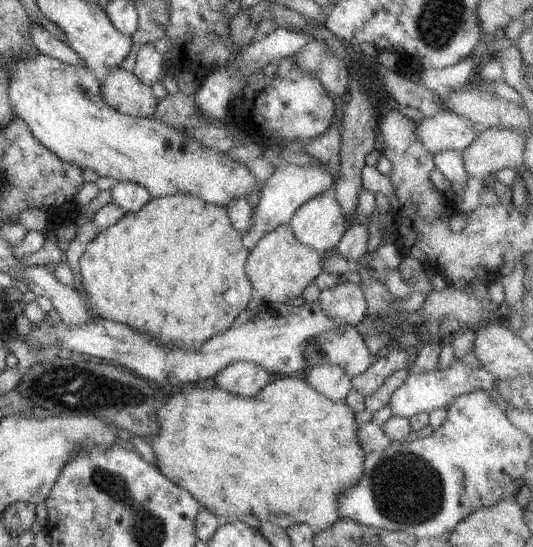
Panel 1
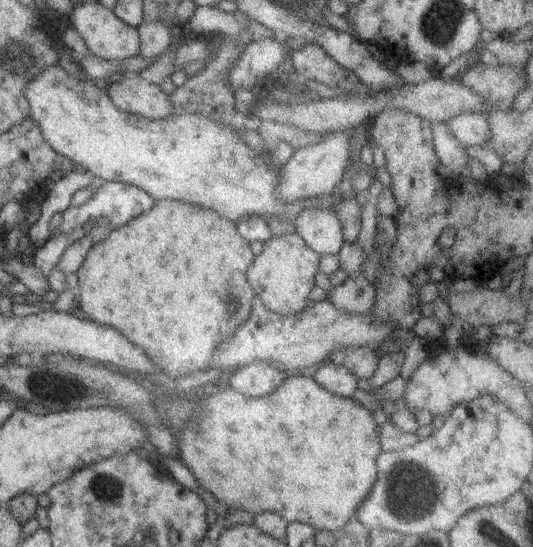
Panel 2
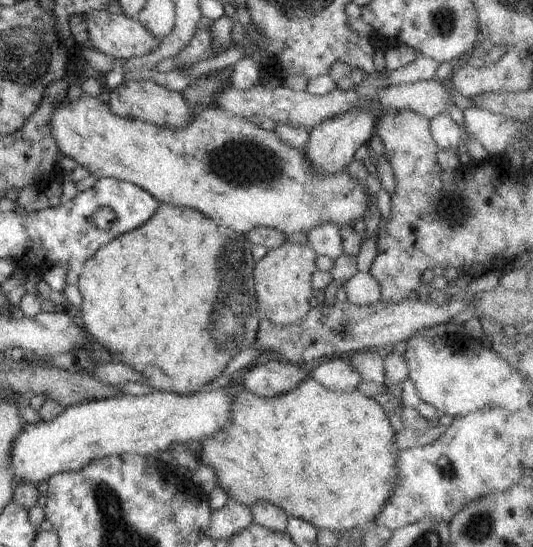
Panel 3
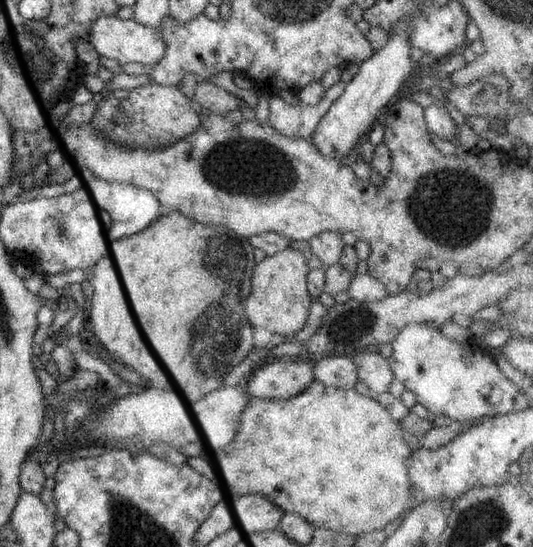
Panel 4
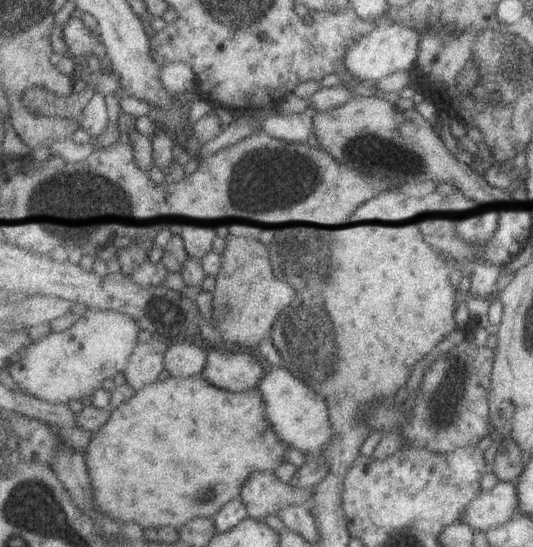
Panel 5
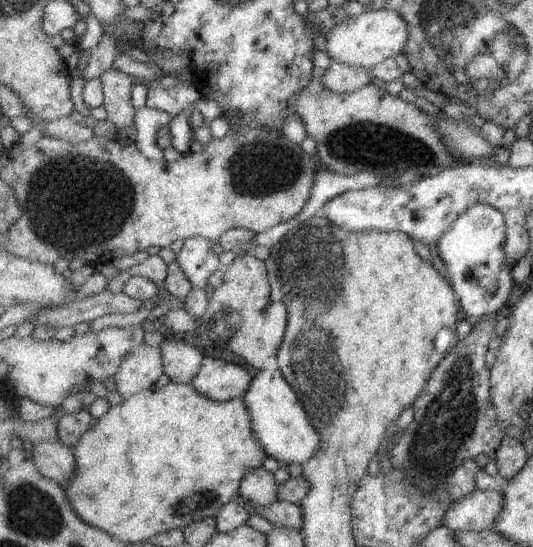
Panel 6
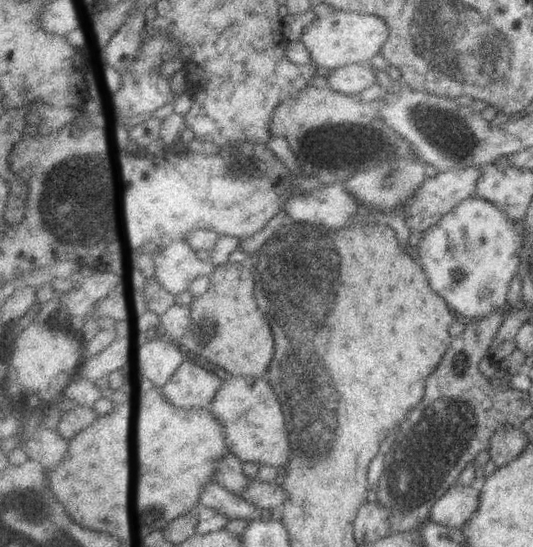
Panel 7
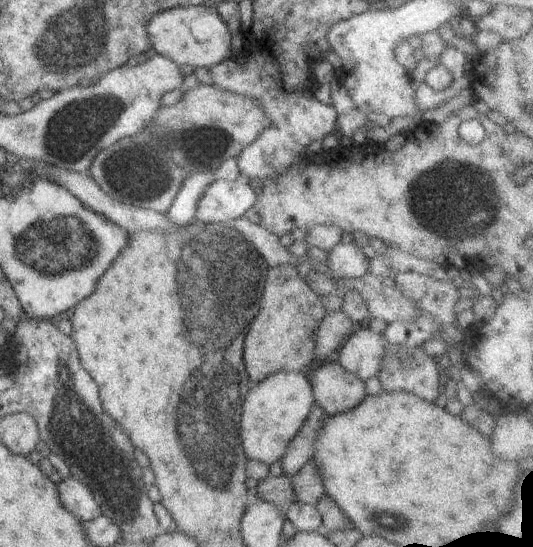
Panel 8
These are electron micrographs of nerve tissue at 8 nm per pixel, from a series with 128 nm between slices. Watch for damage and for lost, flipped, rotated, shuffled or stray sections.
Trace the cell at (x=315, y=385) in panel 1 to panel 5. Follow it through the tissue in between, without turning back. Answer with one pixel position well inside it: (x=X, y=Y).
(x=183, y=358)

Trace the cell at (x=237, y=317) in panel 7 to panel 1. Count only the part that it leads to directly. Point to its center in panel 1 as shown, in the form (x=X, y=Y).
(x=278, y=267)

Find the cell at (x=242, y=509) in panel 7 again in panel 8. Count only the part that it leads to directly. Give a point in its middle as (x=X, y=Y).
(x=307, y=485)

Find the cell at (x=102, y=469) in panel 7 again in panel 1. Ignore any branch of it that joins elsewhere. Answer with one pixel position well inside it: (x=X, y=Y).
(x=277, y=450)

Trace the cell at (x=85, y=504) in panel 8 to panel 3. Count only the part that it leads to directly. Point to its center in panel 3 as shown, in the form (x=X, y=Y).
(x=12, y=530)

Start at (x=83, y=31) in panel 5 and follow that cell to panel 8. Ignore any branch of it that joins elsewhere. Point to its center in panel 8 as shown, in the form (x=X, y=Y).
(x=509, y=23)

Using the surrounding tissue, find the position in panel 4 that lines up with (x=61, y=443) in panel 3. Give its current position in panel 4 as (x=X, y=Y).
(x=69, y=439)

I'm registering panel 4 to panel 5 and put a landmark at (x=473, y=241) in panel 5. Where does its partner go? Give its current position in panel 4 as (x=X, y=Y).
(x=69, y=252)

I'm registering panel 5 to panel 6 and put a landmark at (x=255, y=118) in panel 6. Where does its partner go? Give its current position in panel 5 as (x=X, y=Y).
(x=256, y=130)

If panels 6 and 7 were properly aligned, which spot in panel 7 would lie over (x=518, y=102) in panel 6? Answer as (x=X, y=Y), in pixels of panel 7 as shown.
(x=512, y=103)

